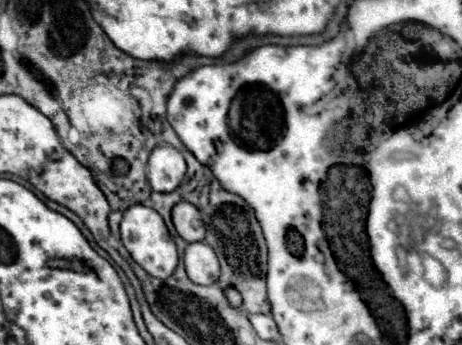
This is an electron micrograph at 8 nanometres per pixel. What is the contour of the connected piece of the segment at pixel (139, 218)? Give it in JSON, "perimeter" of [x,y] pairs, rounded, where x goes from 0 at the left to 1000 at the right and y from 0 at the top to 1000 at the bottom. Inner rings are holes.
{"perimeter":[[[307,591],[281,597],[268,620],[268,638],[260,649],[260,678],[264,678],[264,707],[273,713],[273,725],[281,730],[281,742],[333,806],[359,812],[364,800],[377,794],[381,765],[385,765],[385,730],[381,730],[381,707],[364,678],[364,661],[351,638],[351,626]]]}

